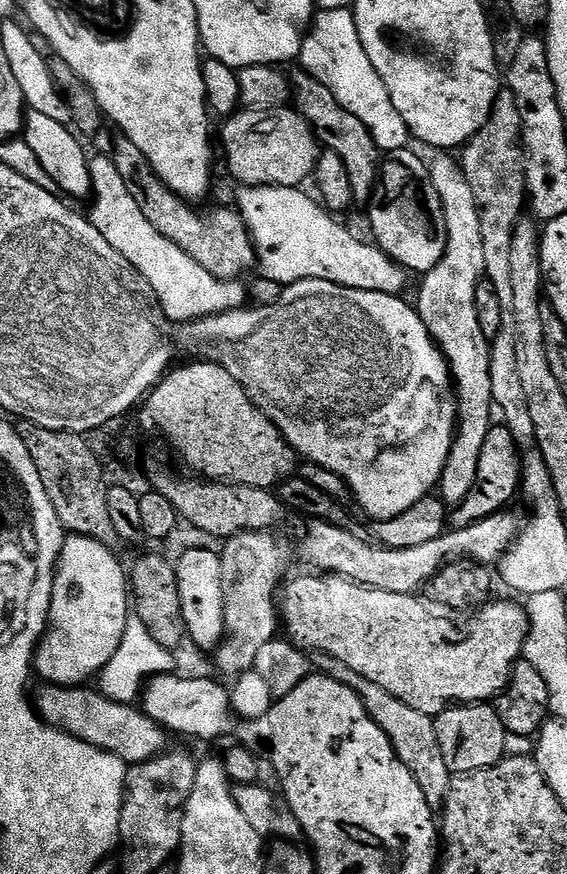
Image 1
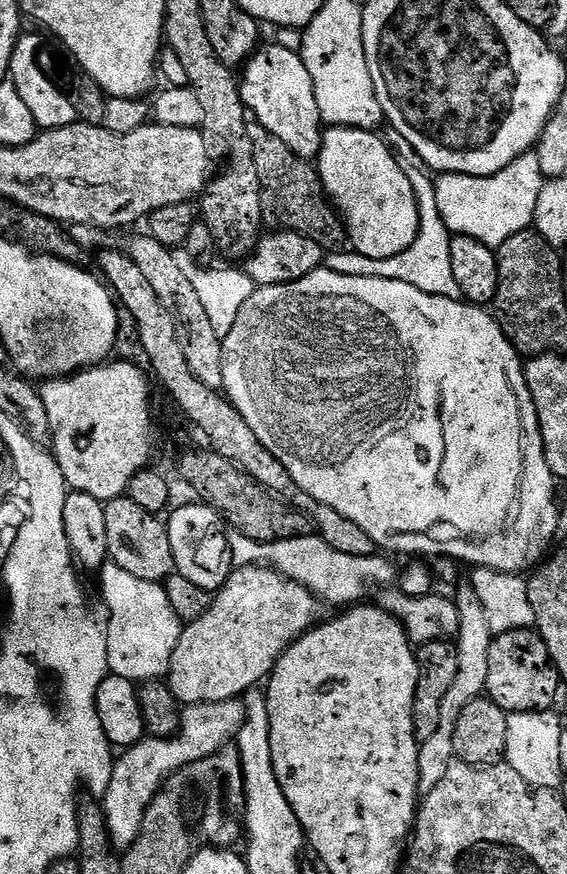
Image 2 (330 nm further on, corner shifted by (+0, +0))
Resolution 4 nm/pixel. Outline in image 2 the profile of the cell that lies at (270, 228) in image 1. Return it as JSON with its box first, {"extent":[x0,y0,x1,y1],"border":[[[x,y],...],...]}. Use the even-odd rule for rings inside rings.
{"extent":[326,162,461,300],"border":[[[416,162],[413,164],[405,163],[404,173],[406,178],[410,178],[410,182],[416,191],[416,201],[420,204],[420,229],[414,243],[406,250],[402,250],[402,254],[385,260],[359,256],[354,250],[334,252],[327,257],[326,267],[331,272],[346,274],[347,276],[390,278],[398,282],[406,282],[410,286],[418,286],[418,290],[422,290],[426,294],[459,300],[461,295],[458,290],[458,282],[454,282],[454,269],[450,267],[450,242],[453,235],[448,231],[446,222],[442,222],[442,214],[438,214],[435,179]]]}

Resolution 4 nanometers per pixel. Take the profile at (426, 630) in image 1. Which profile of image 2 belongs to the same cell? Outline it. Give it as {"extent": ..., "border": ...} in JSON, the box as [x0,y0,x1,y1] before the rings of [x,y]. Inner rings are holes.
{"extent":[166,568,322,706],"border":[[[236,568],[223,588],[215,593],[206,614],[202,614],[200,620],[189,620],[183,625],[180,641],[174,647],[166,675],[169,690],[184,706],[226,702],[243,697],[250,689],[267,681],[274,666],[280,661],[280,655],[321,619],[320,608],[322,609],[321,601],[313,596],[310,590],[289,580],[274,568]]]}

